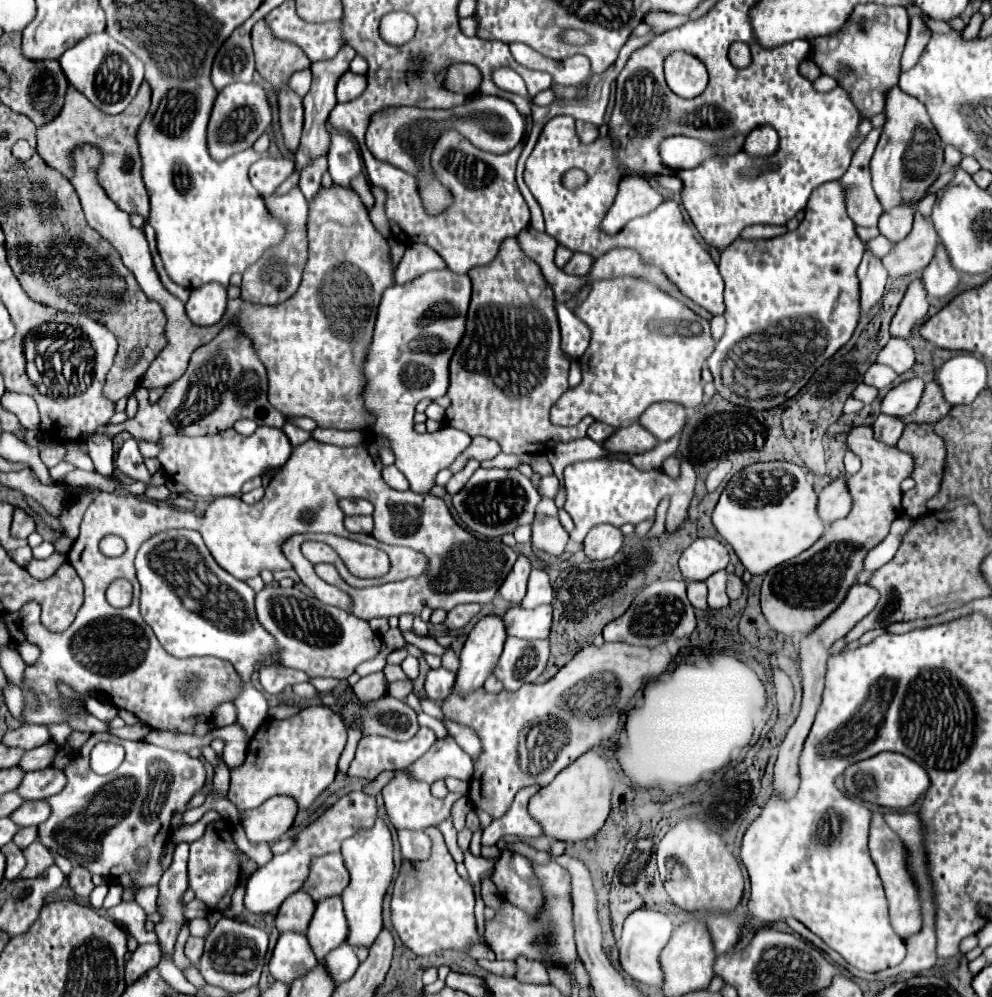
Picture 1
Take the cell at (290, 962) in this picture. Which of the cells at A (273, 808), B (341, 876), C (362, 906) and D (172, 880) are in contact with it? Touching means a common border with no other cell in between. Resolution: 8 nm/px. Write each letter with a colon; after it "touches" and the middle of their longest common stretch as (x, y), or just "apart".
A: apart
B: apart
C: apart
D: apart

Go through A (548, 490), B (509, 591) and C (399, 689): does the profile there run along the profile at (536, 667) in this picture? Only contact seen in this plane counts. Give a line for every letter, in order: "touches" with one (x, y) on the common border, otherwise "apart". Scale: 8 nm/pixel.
A: apart
B: apart
C: apart

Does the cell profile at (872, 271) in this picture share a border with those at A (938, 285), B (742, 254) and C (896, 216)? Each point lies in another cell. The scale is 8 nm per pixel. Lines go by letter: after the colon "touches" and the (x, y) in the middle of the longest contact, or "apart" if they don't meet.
A: apart
B: touches (858, 279)
C: apart

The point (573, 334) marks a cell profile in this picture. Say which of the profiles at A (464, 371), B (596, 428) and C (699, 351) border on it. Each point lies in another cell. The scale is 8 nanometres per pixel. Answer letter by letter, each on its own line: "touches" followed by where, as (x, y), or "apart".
A: touches (559, 328)
B: apart
C: touches (587, 328)

